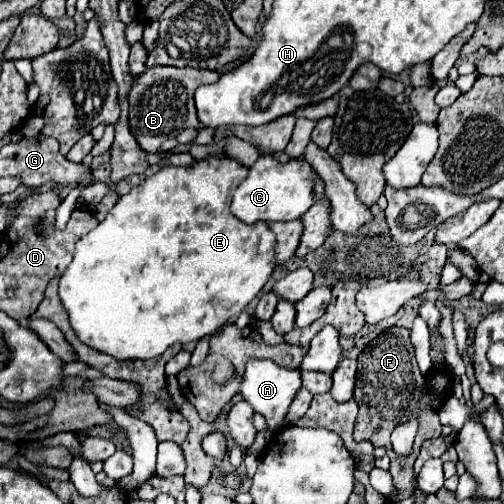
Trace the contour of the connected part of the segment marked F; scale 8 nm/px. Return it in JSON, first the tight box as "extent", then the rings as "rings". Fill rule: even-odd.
{"extent":[354,326,442,500],"rings":[[[392,326],[386,332],[382,332],[378,338],[374,338],[364,352],[358,356],[358,382],[354,390],[354,400],[360,406],[358,418],[356,418],[356,428],[354,428],[354,438],[356,440],[370,440],[374,446],[384,446],[388,450],[388,456],[392,460],[390,464],[390,474],[394,478],[394,486],[398,490],[398,500],[404,500],[414,494],[414,460],[418,456],[418,450],[424,440],[428,438],[438,438],[442,434],[442,424],[438,420],[438,414],[432,410],[424,410],[420,414],[420,428],[418,436],[414,440],[414,450],[410,456],[402,458],[390,448],[390,434],[400,420],[406,420],[412,412],[418,412],[418,398],[424,388],[424,378],[420,374],[418,362],[414,358],[414,348],[410,342],[410,332],[400,326]]]}

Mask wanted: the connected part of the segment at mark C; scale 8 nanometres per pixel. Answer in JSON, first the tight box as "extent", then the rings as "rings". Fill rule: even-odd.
{"extent":[232,156,318,224],"rings":[[[260,156],[254,166],[250,166],[248,178],[238,186],[232,196],[232,214],[246,224],[264,220],[264,222],[278,222],[278,220],[298,220],[308,208],[314,204],[314,184],[318,180],[318,172],[306,160],[288,160],[278,162],[272,156]]]}

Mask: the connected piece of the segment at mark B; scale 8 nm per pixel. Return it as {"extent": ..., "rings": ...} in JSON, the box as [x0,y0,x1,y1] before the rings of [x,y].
{"extent":[130,66,220,152],"rings":[[[152,66],[136,78],[130,94],[130,130],[144,152],[158,152],[160,144],[168,138],[176,138],[184,128],[200,128],[194,108],[194,90],[200,84],[212,84],[220,78],[216,70],[198,68],[174,68],[174,66]]]}

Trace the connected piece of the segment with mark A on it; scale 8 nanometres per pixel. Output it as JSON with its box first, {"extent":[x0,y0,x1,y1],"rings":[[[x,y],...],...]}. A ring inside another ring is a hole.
{"extent":[240,358,302,430],"rings":[[[250,358],[246,362],[246,370],[242,374],[240,394],[254,408],[254,412],[260,412],[266,418],[268,430],[276,430],[284,424],[284,416],[286,416],[288,406],[290,406],[292,398],[296,396],[296,390],[300,388],[300,384],[302,384],[302,380],[300,380],[298,370],[278,366],[278,364],[274,364],[274,360]]]}

